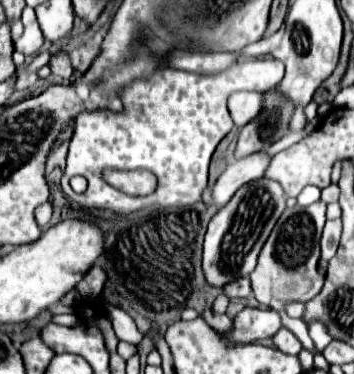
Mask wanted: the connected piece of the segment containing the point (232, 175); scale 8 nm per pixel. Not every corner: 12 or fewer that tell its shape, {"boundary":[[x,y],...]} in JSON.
{"boundary":[[248,156],[228,164],[212,188],[212,204],[222,208],[236,190],[262,178],[270,158]]}

